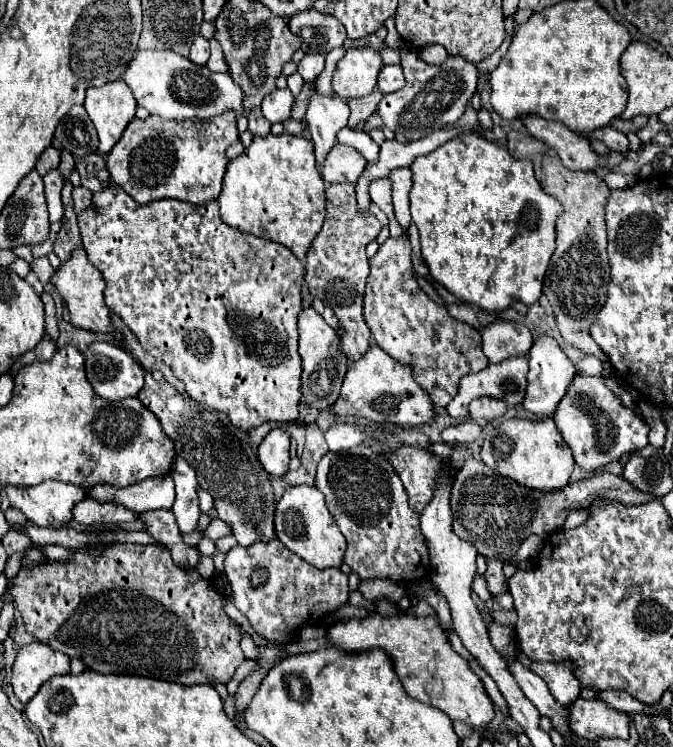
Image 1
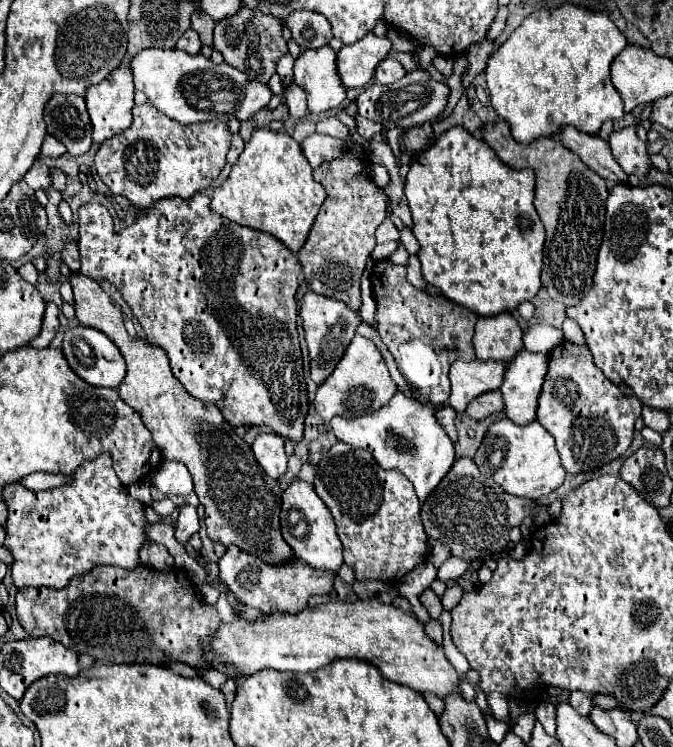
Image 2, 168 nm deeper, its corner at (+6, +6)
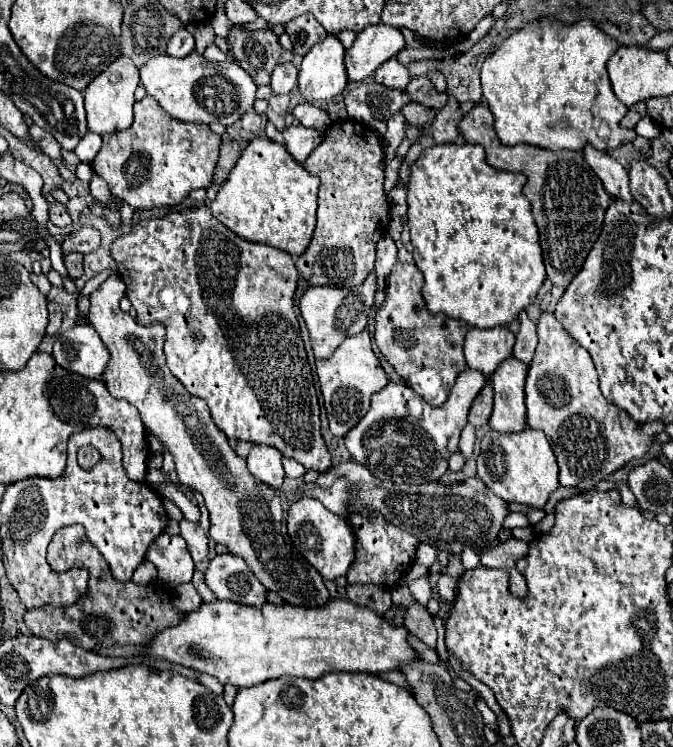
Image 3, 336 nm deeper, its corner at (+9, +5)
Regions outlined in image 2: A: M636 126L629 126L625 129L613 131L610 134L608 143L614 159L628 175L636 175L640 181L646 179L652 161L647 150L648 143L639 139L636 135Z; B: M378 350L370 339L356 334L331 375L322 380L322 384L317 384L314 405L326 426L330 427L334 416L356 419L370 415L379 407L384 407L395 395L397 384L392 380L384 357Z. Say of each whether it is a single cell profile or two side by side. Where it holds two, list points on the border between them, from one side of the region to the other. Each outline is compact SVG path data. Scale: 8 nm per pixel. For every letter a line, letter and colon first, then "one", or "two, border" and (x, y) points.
A: one
B: one

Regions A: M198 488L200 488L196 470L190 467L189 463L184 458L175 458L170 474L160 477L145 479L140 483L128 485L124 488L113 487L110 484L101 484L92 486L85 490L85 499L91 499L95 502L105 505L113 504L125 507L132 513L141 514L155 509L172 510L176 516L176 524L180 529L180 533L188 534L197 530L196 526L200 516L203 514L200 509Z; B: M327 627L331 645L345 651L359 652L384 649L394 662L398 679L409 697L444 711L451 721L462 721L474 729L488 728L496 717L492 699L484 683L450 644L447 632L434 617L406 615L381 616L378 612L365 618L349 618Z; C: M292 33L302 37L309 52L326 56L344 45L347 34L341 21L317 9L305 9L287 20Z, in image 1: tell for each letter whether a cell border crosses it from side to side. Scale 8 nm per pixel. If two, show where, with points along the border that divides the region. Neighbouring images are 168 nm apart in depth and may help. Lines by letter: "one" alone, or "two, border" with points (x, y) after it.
A: two, border (169, 474), (174, 484), (174, 501), (171, 509)
B: one
C: one

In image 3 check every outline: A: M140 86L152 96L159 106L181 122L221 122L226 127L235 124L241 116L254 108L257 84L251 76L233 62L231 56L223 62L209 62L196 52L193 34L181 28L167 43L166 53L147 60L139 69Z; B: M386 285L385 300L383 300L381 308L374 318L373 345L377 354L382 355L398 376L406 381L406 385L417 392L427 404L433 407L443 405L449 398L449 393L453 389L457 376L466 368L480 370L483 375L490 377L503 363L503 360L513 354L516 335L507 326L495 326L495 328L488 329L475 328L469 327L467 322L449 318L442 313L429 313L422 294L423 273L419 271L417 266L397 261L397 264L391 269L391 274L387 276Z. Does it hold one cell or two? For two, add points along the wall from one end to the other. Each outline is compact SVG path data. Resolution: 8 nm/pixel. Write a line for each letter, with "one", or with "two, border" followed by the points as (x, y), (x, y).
A: two, border (195, 51), (191, 51), (184, 57), (175, 57), (166, 53)
B: two, border (470, 327), (464, 335), (462, 346), (467, 367)

